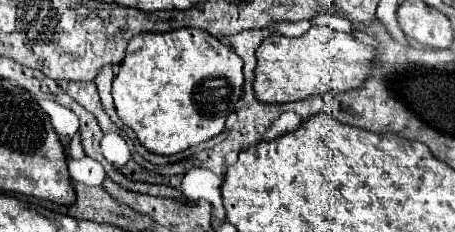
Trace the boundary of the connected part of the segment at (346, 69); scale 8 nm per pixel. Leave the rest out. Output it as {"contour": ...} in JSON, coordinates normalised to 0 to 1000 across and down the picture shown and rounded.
{"contour":[[[686,112],[673,147],[655,164],[633,164],[633,155],[589,155],[576,172],[576,190],[563,216],[563,302],[558,302],[558,414],[571,422],[571,440],[646,440],[646,431],[668,431],[686,405],[699,397],[760,397],[796,362],[796,345],[809,328],[809,284],[822,241],[822,207],[782,181],[769,147],[760,138],[738,138],[721,112]]]}

